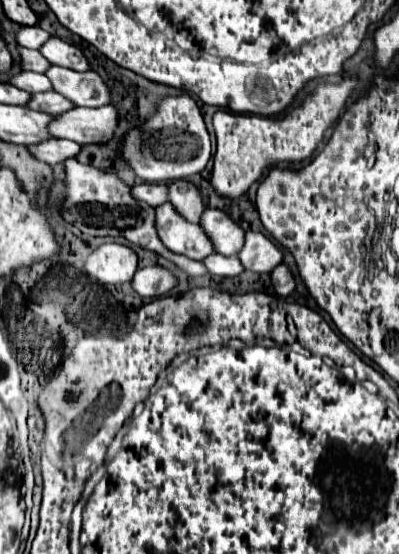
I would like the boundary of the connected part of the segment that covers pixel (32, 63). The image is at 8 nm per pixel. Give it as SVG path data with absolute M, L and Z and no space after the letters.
M17 45L17 53L19 53L19 57L21 57L21 69L45 73L47 67L51 65L51 63L49 63L39 51L35 51L35 49L25 49L25 47Z

